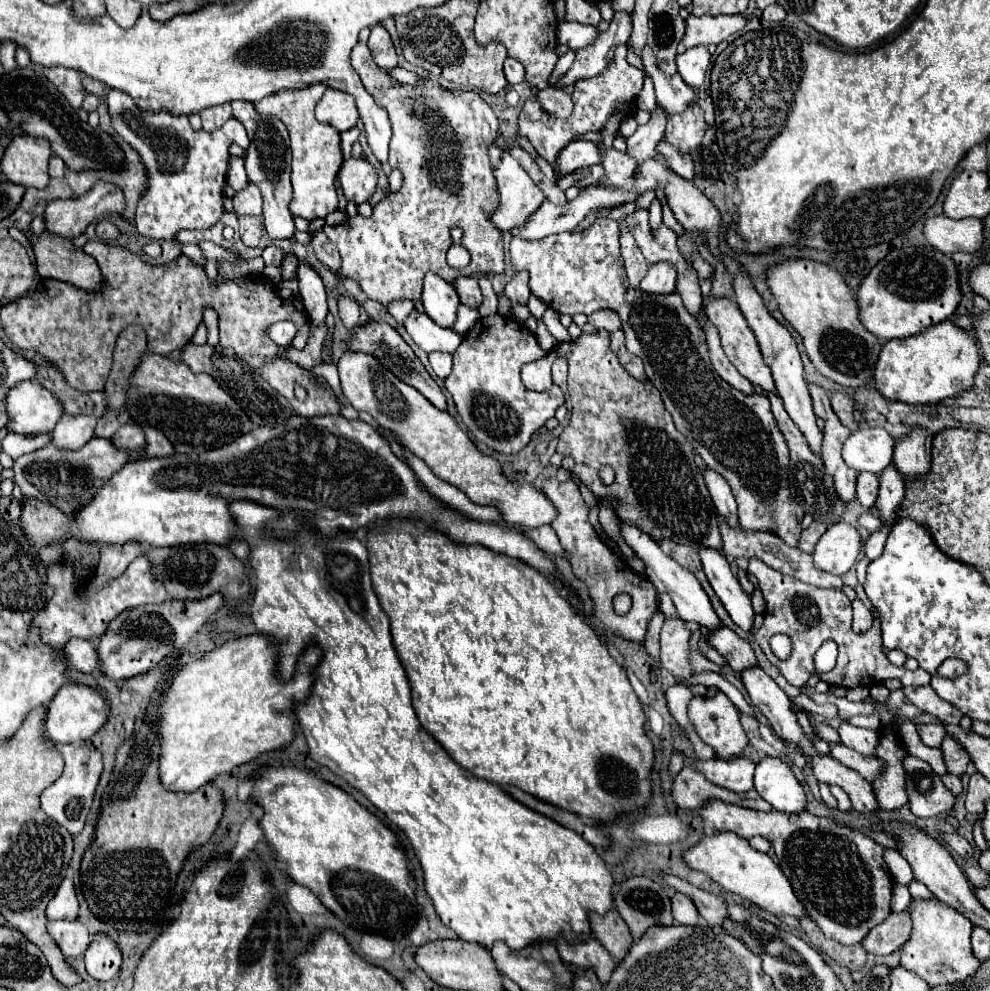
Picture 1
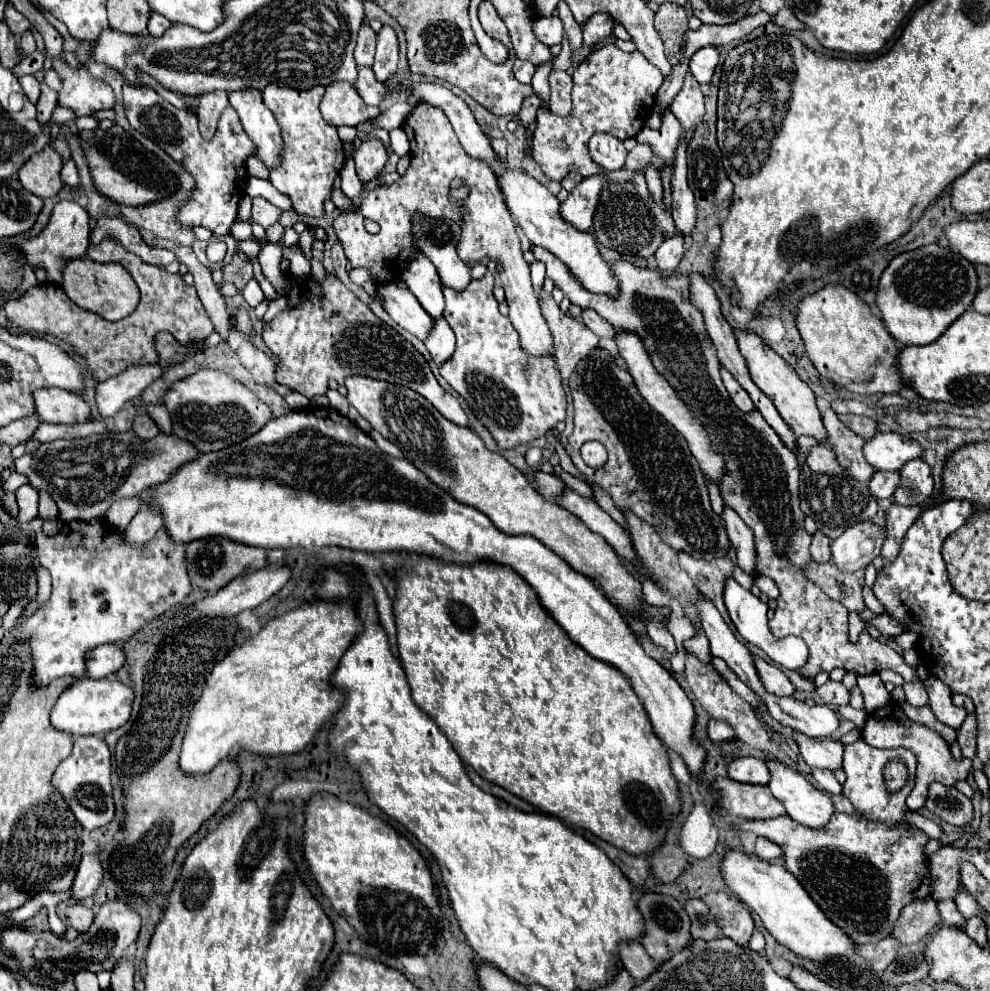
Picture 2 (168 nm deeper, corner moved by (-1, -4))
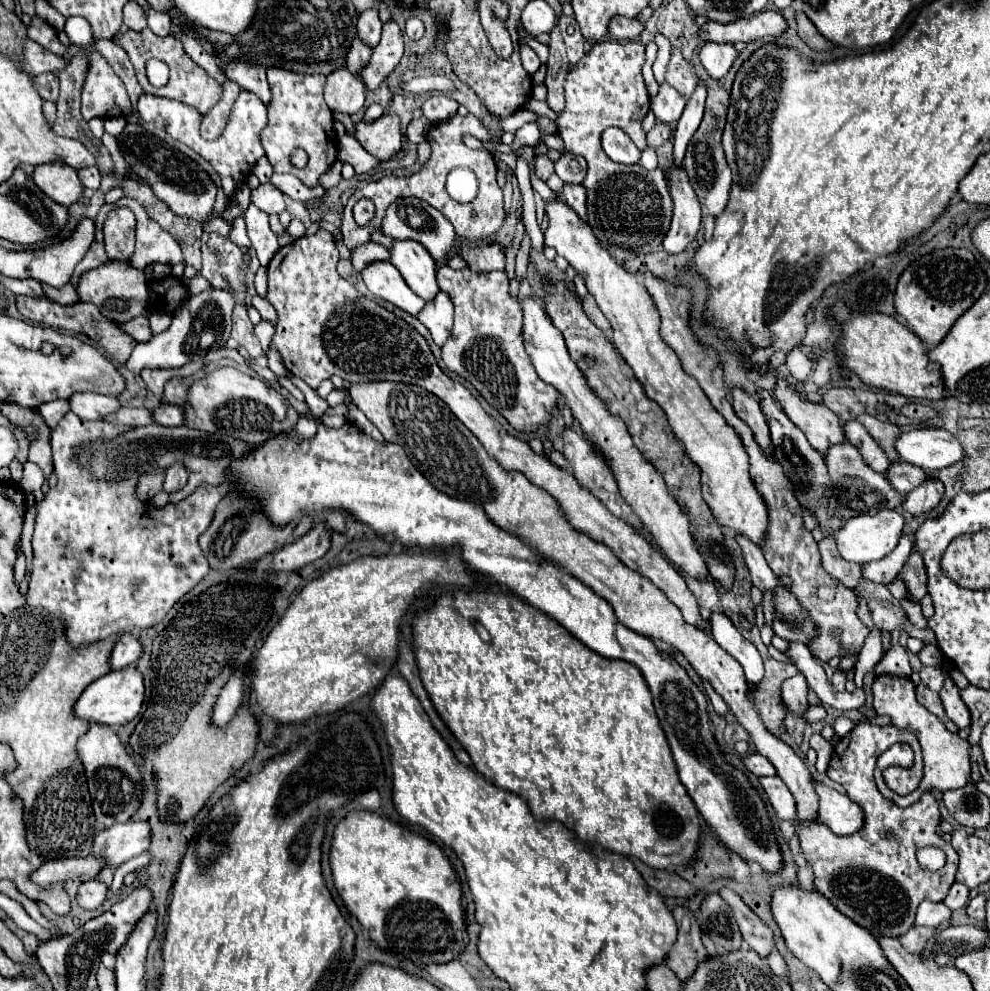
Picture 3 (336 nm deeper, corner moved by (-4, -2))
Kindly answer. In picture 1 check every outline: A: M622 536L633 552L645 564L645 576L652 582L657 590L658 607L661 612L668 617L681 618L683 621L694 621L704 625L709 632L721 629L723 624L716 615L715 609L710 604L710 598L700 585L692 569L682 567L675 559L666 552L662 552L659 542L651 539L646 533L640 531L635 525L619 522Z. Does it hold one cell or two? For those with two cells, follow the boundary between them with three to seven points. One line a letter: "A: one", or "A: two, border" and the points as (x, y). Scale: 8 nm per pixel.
A: two, border (657, 592), (665, 592), (671, 598), (675, 610), (681, 617)

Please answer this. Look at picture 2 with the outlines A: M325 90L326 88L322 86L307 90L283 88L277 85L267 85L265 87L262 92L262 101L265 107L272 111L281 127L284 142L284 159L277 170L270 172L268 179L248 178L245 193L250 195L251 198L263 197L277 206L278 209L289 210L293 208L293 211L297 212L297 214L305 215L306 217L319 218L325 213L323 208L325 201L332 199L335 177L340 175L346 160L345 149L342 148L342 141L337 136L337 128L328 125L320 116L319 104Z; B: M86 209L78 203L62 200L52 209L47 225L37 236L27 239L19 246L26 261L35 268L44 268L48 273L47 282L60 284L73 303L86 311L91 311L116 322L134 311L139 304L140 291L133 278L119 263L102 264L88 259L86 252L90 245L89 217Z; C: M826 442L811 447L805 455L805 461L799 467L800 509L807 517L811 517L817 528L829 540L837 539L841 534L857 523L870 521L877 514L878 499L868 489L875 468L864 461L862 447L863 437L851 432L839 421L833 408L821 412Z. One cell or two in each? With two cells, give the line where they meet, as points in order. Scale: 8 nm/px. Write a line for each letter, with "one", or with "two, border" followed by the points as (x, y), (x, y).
A: two, border (267, 180), (288, 198), (292, 207)
B: two, border (85, 256), (67, 259), (63, 263), (60, 284)
C: two, border (824, 443), (834, 454), (838, 465), (850, 477), (867, 484)

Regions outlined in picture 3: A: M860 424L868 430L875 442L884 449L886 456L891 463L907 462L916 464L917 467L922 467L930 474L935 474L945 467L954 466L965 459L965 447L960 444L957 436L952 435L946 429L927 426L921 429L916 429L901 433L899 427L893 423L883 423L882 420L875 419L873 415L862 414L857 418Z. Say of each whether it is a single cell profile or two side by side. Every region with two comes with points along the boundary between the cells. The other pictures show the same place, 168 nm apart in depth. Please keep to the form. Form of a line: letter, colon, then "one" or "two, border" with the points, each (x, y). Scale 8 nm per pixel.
A: two, border (901, 433), (895, 443), (895, 450), (901, 461)

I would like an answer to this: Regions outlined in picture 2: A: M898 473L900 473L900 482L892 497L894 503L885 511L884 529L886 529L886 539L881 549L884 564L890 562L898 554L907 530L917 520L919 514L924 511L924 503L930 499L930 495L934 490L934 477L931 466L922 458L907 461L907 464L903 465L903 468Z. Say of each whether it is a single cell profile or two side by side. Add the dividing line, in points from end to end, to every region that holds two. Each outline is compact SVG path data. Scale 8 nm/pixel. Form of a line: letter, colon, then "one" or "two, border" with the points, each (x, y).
A: two, border (894, 503), (921, 505), (923, 507)

